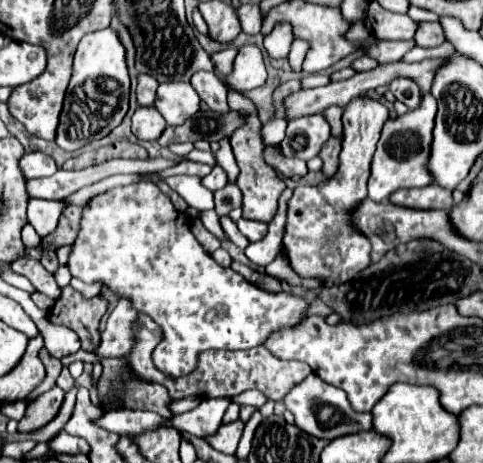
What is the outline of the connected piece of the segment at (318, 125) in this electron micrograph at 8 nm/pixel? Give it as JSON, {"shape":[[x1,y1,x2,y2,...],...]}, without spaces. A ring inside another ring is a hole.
{"shape":[[308,115,292,119,286,129,286,137,280,147,284,155,298,159,312,159,318,155,320,147,330,139,330,123,324,115]]}

